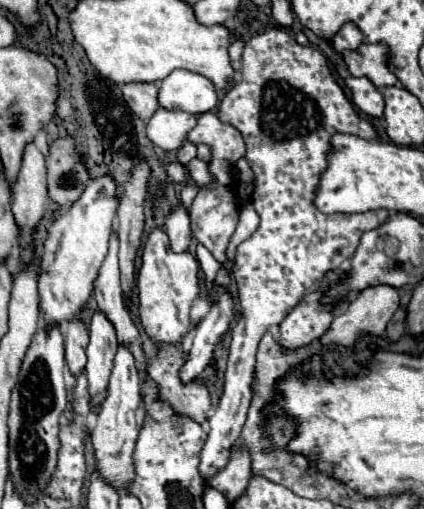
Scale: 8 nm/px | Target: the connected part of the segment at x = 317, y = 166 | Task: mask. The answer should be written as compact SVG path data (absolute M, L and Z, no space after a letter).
M268 29L248 39L244 45L244 53L242 53L242 75L232 85L232 89L224 95L220 109L218 109L218 117L224 123L234 125L246 141L246 159L250 163L250 169L254 171L252 205L260 217L260 225L246 241L238 245L238 251L236 251L234 279L238 285L238 297L240 297L240 319L236 327L232 329L224 391L222 391L218 407L208 419L208 439L204 443L200 467L198 467L204 481L208 481L216 471L220 471L228 463L230 447L236 443L236 439L240 437L242 425L246 423L248 407L252 401L250 385L254 377L256 351L258 351L258 343L262 335L268 329L266 325L272 325L272 323L278 325L306 297L306 293L310 293L320 281L324 281L324 277L330 271L346 267L358 247L362 233L380 227L390 217L386 209L354 213L354 215L340 215L340 213L324 215L312 203L314 189L318 185L318 177L326 169L330 137L336 131L340 131L340 133L352 133L364 139L376 139L374 127L346 99L344 91L330 75L324 55L316 47L312 45L304 47L296 43L296 39L290 37L284 29Z

